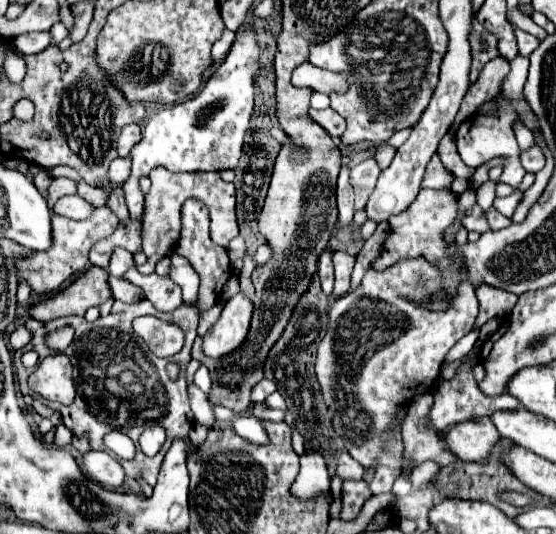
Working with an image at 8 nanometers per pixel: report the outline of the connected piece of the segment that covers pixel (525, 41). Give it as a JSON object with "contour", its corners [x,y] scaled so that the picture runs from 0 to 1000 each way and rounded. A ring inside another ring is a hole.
{"contour":[[[926,51],[926,54],[923,54],[923,62],[926,62],[930,81],[933,81],[933,103],[951,107],[951,99],[959,99],[959,92],[966,92],[969,73],[966,73],[966,69],[959,69],[959,66],[951,66],[951,62],[944,62],[944,58],[937,58],[933,51]]]}

